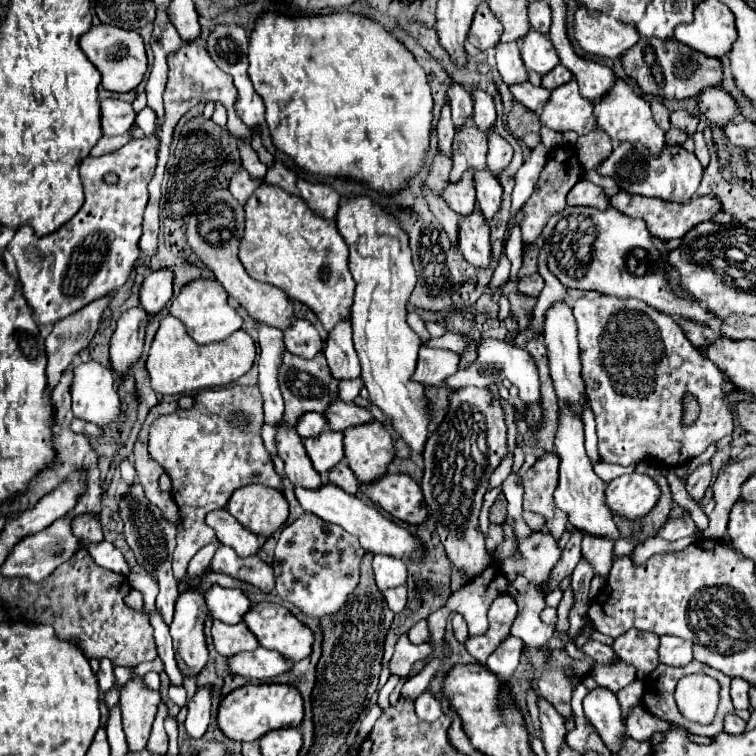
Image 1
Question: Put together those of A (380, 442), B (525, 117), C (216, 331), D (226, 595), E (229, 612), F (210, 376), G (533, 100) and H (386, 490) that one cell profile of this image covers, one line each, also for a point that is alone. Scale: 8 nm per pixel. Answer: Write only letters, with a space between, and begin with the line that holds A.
A
B
C
D E
F
G
H

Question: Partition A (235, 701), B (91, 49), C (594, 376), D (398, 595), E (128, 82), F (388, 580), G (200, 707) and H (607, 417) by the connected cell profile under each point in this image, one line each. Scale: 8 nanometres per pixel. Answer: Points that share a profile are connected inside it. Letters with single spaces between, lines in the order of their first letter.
A
B E
C H
D
F
G

